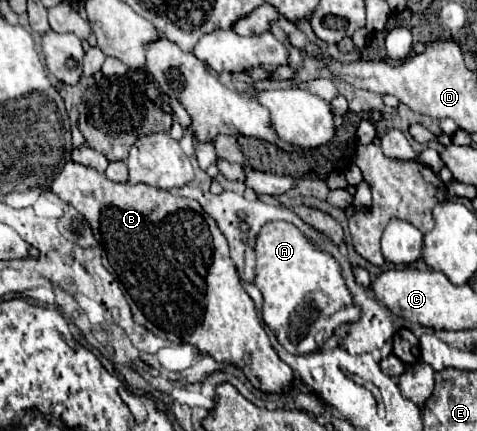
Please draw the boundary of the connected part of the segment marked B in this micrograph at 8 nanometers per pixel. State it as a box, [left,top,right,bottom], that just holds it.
[51,160,301,394]

